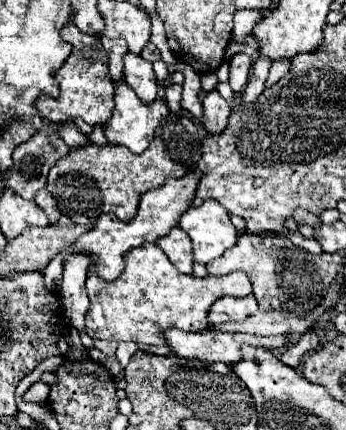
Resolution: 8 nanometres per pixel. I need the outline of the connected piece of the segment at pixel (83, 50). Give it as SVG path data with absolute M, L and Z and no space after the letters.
M79 31L79 45L77 43L73 45L69 59L55 73L55 81L59 83L59 97L42 95L35 101L37 109L44 118L58 123L65 119L81 117L89 125L99 125L99 123L109 121L111 111L113 111L115 85L107 77L107 51L103 49L99 37Z

